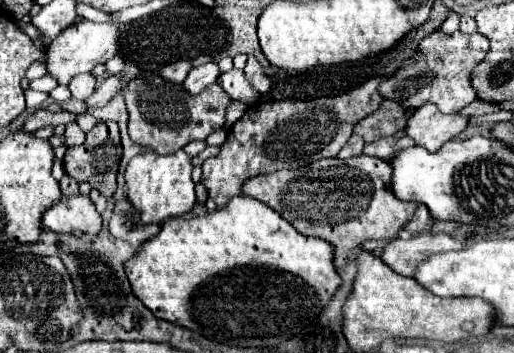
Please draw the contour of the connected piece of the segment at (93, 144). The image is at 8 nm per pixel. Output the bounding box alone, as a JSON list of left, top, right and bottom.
[64,122,122,196]

